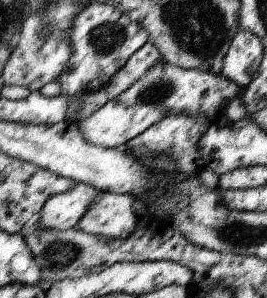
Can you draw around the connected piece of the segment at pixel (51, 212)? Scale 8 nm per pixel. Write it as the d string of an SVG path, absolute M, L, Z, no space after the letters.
M75 182L70 191L62 191L46 199L36 216L38 225L54 231L76 228L78 221L98 195L100 189L94 189L92 185L86 183Z

